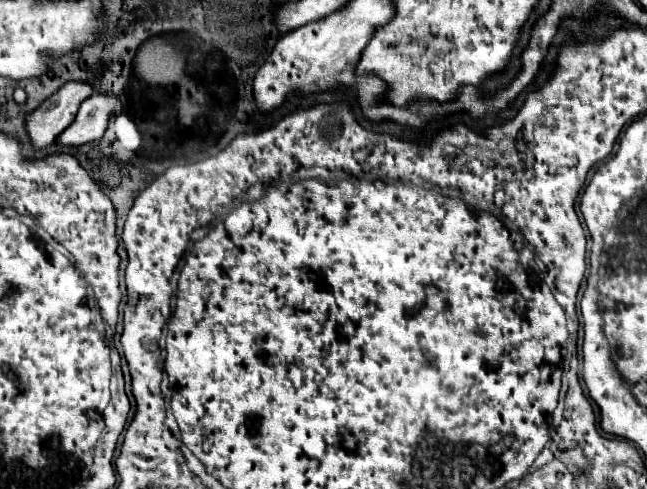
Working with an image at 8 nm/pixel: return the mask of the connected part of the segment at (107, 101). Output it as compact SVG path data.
M95 93L87 97L81 103L75 121L59 135L57 143L69 147L101 139L109 119L119 111L121 111L121 101L115 93Z

